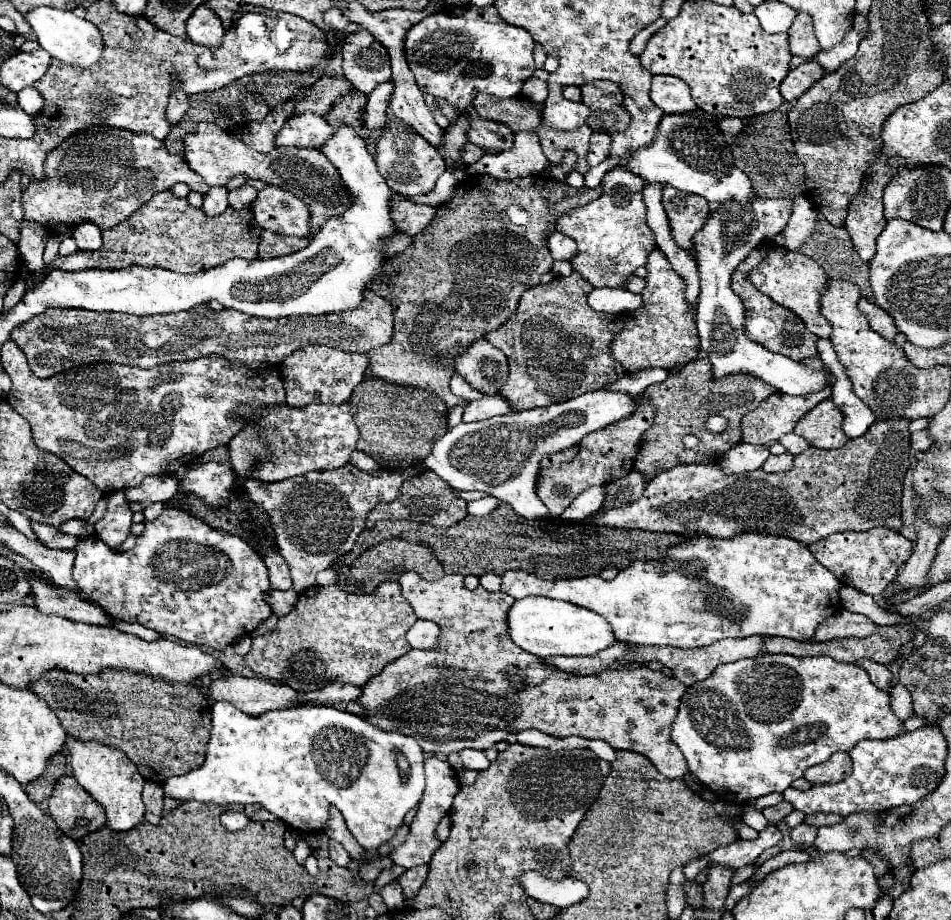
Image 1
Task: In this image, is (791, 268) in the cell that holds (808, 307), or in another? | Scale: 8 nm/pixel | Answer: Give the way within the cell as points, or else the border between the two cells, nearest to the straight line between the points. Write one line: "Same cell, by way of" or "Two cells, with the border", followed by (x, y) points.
Same cell, by way of (808, 288)

